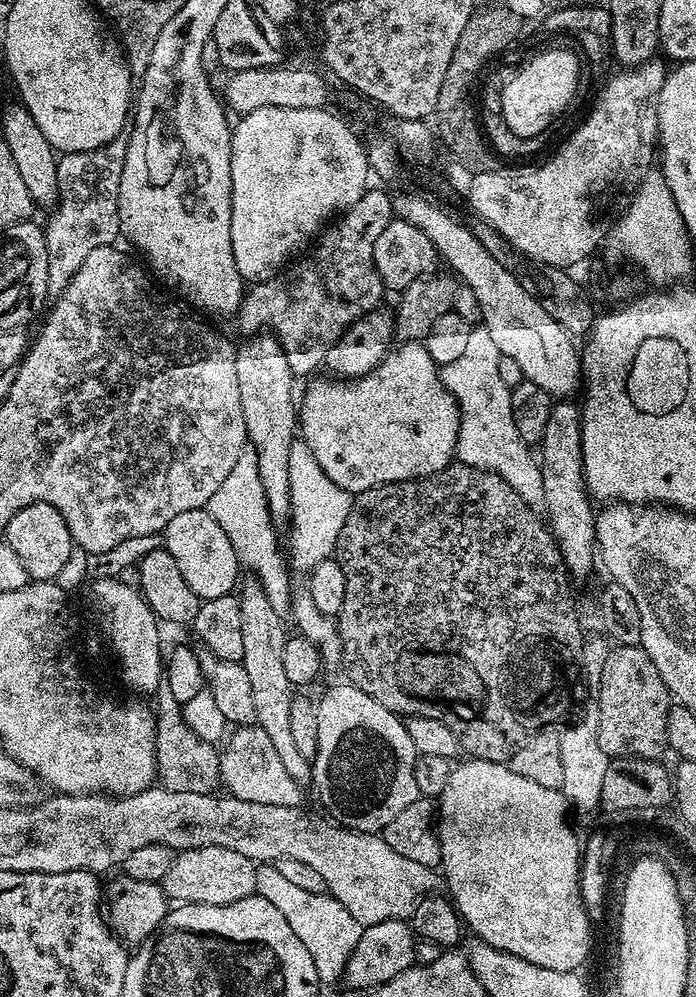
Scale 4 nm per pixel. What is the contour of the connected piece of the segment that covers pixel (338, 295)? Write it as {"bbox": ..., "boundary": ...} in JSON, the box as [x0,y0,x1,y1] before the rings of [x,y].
{"bbox":[234,186,393,377],"boundary":[[[376,186],[369,187],[368,191],[362,194],[362,198],[354,202],[354,206],[347,208],[339,219],[327,225],[323,233],[324,241],[320,245],[317,243],[311,251],[301,255],[295,262],[289,263],[276,275],[268,280],[261,280],[259,284],[251,285],[245,291],[244,303],[240,305],[234,317],[235,323],[240,323],[244,334],[256,334],[261,330],[267,330],[282,346],[286,362],[290,362],[297,377],[312,374],[307,372],[314,371],[316,367],[319,369],[323,365],[326,350],[330,350],[340,341],[342,333],[357,318],[381,307],[383,300],[380,299],[386,295],[386,289],[374,262],[374,246],[378,234],[382,234],[382,230],[393,218],[393,197],[389,194],[387,196]]]}

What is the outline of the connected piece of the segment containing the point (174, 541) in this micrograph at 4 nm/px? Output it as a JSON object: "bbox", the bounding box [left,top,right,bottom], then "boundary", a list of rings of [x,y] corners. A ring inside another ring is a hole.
{"bbox":[162,507,240,601],"boundary":[[[205,507],[176,514],[173,521],[168,522],[164,528],[162,539],[164,547],[177,563],[182,578],[201,601],[229,595],[237,587],[240,580],[237,552],[222,526],[219,526]]]}

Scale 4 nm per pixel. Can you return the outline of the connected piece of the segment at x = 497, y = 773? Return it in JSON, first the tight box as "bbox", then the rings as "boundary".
{"bbox":[438,758,594,972],"boundary":[[[475,758],[465,759],[465,764],[457,763],[451,769],[448,781],[446,782],[445,790],[438,797],[438,835],[440,838],[440,868],[442,869],[442,880],[448,889],[447,895],[450,897],[453,904],[456,905],[456,911],[459,912],[461,921],[465,925],[472,927],[473,932],[478,935],[481,941],[488,943],[498,950],[514,954],[518,958],[522,958],[526,962],[534,962],[534,966],[546,966],[546,970],[562,970],[563,972],[576,972],[588,960],[588,951],[592,948],[592,933],[594,927],[588,920],[588,914],[583,906],[583,900],[580,897],[579,878],[582,855],[582,844],[576,841],[576,836],[572,833],[572,828],[568,825],[568,812],[570,813],[570,805],[567,798],[561,792],[561,789],[551,788],[550,786],[538,786],[538,782],[530,782],[530,778],[522,778],[522,774],[514,774],[514,770],[509,768],[507,764],[499,764],[498,762],[490,762],[489,760],[478,760]]]}

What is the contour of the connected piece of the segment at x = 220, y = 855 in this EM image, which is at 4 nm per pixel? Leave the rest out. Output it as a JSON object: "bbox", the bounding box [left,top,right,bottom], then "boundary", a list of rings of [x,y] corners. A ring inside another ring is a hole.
{"bbox":[162,846,257,904],"boundary":[[[202,846],[186,848],[175,853],[170,870],[166,870],[162,887],[169,901],[181,904],[229,904],[253,895],[256,890],[257,865],[246,854],[238,854],[238,850],[226,850],[226,846]]]}

